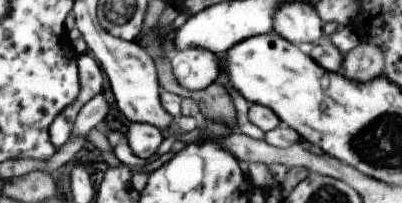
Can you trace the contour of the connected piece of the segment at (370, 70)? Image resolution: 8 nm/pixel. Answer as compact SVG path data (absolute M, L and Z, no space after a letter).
M360 42L344 56L341 74L363 83L382 75L384 67L383 50L375 44Z

